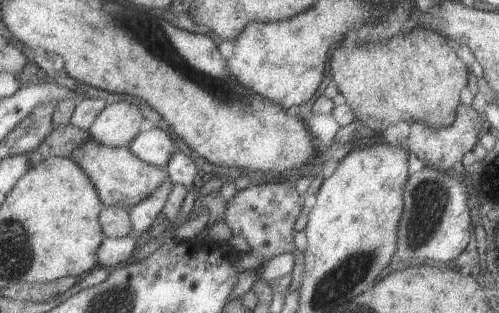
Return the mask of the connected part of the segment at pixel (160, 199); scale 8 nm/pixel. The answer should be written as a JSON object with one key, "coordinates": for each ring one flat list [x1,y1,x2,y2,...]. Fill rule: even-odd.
{"coordinates":[[168,177,168,180,160,188,156,188,156,192,152,196,148,196,146,200,142,200,140,204,131,209,130,216,134,236,140,236,152,228,154,220,160,216,160,212,166,207,173,184]]}

